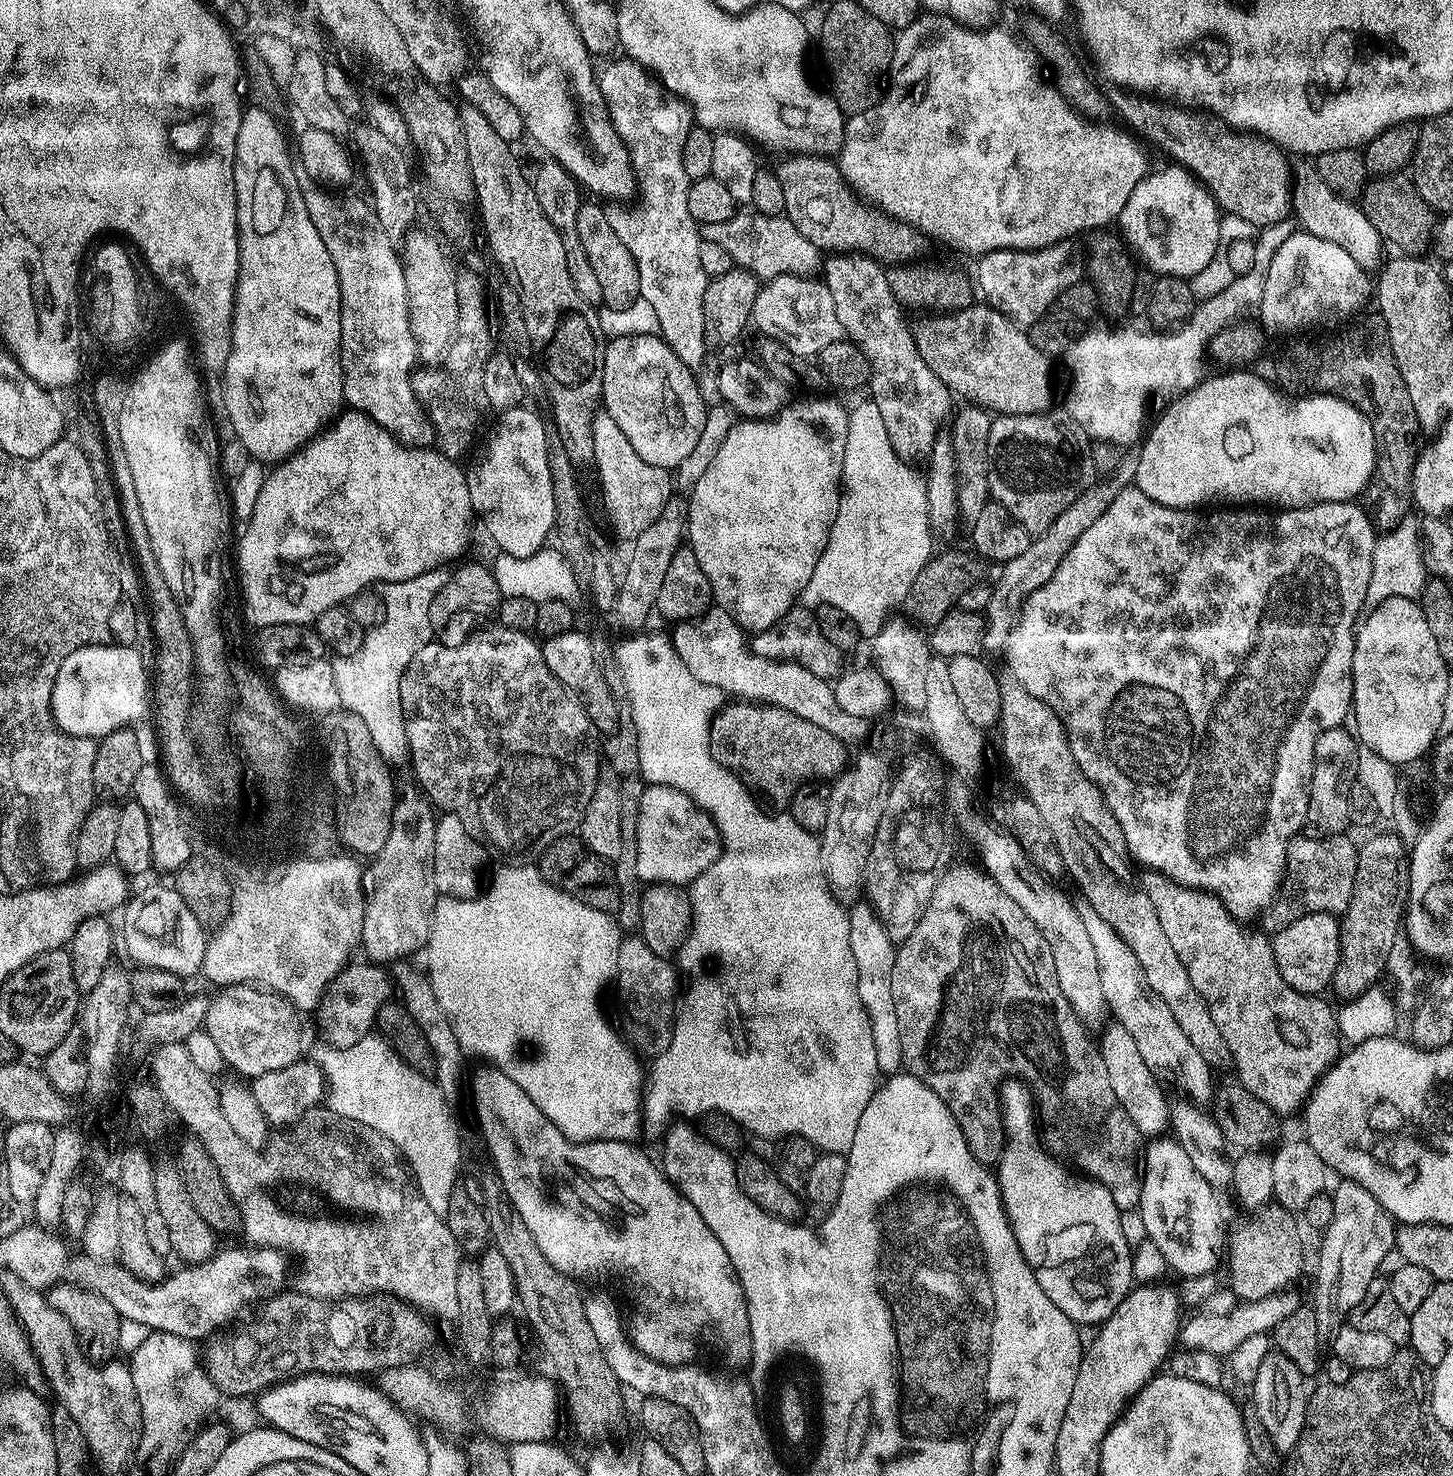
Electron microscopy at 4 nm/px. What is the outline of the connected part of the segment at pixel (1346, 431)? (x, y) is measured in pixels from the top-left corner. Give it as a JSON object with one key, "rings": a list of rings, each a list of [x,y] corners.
{"rings":[[[1228,370],[1225,376],[1212,376],[1200,381],[1196,387],[1183,393],[1171,401],[1172,404],[1160,416],[1160,421],[1152,428],[1148,437],[1143,437],[1144,445],[1140,448],[1140,457],[1134,460],[1134,484],[1154,502],[1171,508],[1199,509],[1201,506],[1212,506],[1215,500],[1225,500],[1228,506],[1275,506],[1280,510],[1290,508],[1306,508],[1310,504],[1329,504],[1346,500],[1355,501],[1372,480],[1372,471],[1376,468],[1376,439],[1370,422],[1353,404],[1339,400],[1336,396],[1323,394],[1304,394],[1297,404],[1291,404],[1283,391],[1277,390],[1271,383],[1267,384],[1260,376],[1248,372],[1252,370]]]}

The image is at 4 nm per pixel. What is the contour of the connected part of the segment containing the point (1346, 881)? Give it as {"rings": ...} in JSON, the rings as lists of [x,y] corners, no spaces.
{"rings":[[[1303,834],[1293,836],[1292,841],[1288,843],[1286,850],[1286,866],[1284,867],[1284,878],[1280,885],[1279,893],[1275,900],[1272,901],[1272,907],[1267,912],[1263,913],[1262,921],[1264,920],[1263,931],[1268,934],[1275,934],[1286,930],[1286,926],[1290,926],[1290,922],[1298,922],[1298,918],[1302,918],[1306,914],[1318,914],[1319,912],[1331,912],[1333,914],[1343,914],[1348,908],[1350,902],[1350,894],[1354,890],[1354,874],[1356,873],[1356,854],[1358,851],[1357,845],[1352,845],[1351,835],[1341,834],[1339,836],[1323,836],[1320,840],[1318,838],[1310,838]]]}

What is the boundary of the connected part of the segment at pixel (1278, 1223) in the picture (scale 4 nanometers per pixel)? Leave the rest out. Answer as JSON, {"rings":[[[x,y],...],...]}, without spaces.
{"rings":[[[1279,1206],[1267,1209],[1257,1220],[1248,1220],[1231,1229],[1226,1244],[1226,1268],[1232,1271],[1231,1287],[1244,1302],[1268,1300],[1288,1279],[1296,1268],[1296,1247],[1300,1232],[1296,1229],[1297,1217]]]}

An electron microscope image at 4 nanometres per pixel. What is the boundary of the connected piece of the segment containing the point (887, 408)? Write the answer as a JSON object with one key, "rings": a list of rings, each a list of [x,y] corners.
{"rings":[[[832,254],[823,261],[822,272],[823,275],[828,275],[826,283],[830,295],[834,298],[834,311],[838,314],[838,322],[842,322],[845,337],[860,347],[872,371],[870,399],[878,406],[878,414],[882,414],[882,426],[886,426],[890,446],[905,462],[920,459],[923,461],[935,447],[941,435],[940,427],[943,424],[945,427],[946,421],[953,415],[953,393],[936,377],[934,370],[926,366],[916,345],[913,329],[908,329],[908,324],[904,321],[905,313],[894,294],[890,294],[887,271],[877,261],[869,259],[868,256]]]}

